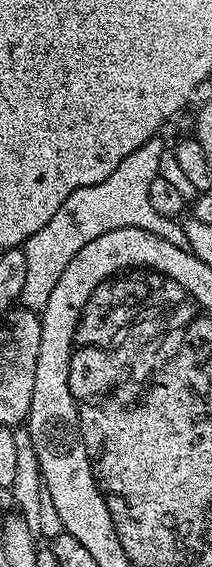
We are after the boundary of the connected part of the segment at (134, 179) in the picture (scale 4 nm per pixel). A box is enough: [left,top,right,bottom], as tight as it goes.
[19,137,187,313]

